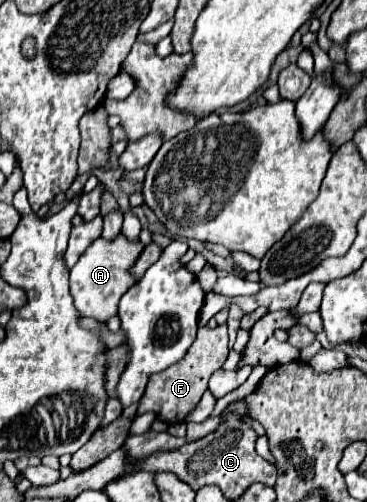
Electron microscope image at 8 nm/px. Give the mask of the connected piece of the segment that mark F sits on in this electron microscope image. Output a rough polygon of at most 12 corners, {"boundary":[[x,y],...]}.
{"boundary":[[201,326],[151,374],[137,414],[181,424],[227,360],[227,326]]}

